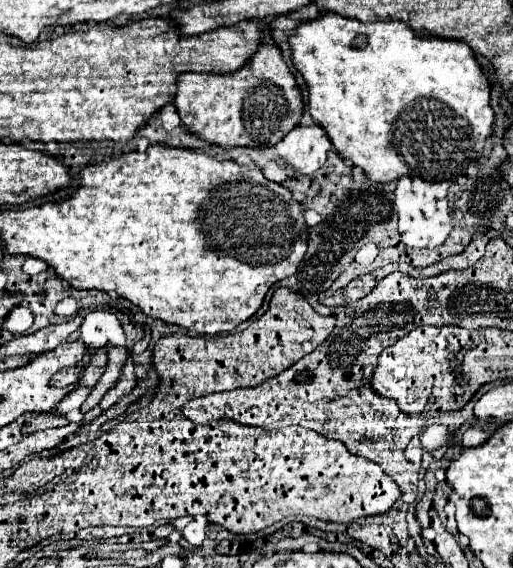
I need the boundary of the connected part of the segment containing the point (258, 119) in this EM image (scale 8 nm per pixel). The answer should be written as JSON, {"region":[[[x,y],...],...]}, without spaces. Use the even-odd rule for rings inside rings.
{"region":[[[260,43],[258,51],[234,73],[182,73],[174,105],[182,123],[208,143],[222,147],[276,145],[302,117],[302,93],[276,45]]]}

